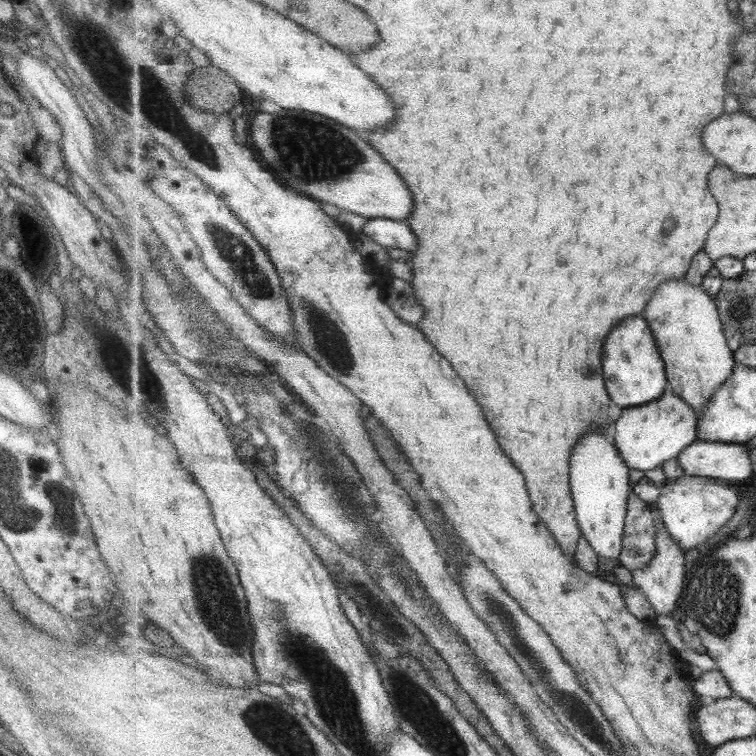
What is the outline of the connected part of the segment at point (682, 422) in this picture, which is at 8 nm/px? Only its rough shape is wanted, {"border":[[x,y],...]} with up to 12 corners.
{"border":[[671,387],[612,425],[633,470],[657,470],[698,440],[699,415]]}

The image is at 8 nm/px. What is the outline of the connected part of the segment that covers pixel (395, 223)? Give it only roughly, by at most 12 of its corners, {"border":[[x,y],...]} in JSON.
{"border":[[368,219],[361,232],[387,248],[412,251],[419,238],[407,221]]}

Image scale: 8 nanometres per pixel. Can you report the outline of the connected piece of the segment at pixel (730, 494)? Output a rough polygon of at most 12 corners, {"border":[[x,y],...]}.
{"border":[[683,475],[658,510],[686,552],[709,548],[741,502],[732,484]]}

